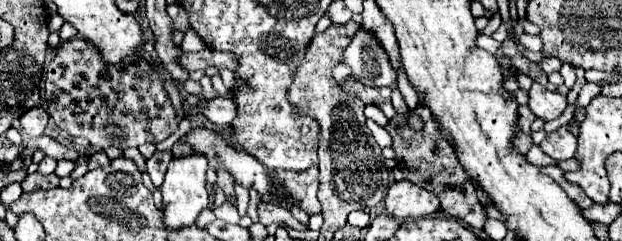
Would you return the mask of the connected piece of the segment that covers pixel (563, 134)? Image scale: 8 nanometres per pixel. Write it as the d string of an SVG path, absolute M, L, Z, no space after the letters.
M563 125L559 127L555 133L549 133L543 143L541 143L541 149L553 157L555 161L565 161L565 159L571 159L573 153L575 153L575 135L571 133L569 125Z

